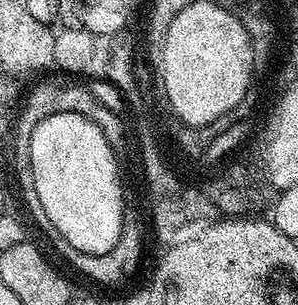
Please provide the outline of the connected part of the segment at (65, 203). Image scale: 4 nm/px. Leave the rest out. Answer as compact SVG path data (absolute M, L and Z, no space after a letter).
M60 112L59 114L48 116L44 120L40 120L40 124L36 124L36 128L30 137L30 166L34 183L36 184L36 196L40 196L40 203L44 206L45 212L54 225L54 230L60 232L60 236L62 236L68 244L72 245L72 247L85 254L91 254L92 256L104 256L104 252L112 252L112 248L116 248L116 240L120 240L122 226L122 202L120 196L122 181L119 178L117 160L114 158L114 152L112 148L109 147L107 131L105 133L103 130L101 125L92 124L92 120L88 120L83 114Z

